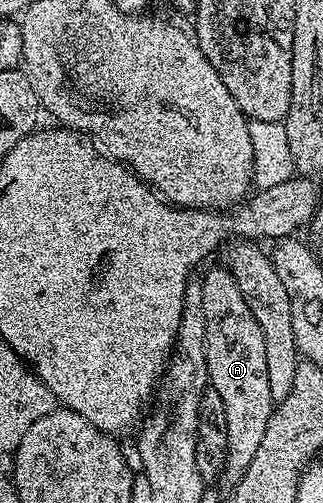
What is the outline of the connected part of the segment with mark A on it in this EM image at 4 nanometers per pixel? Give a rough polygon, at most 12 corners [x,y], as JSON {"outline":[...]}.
{"outline":[[225,266],[200,282],[224,479],[244,477],[276,406],[264,333]]}

